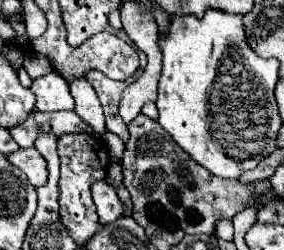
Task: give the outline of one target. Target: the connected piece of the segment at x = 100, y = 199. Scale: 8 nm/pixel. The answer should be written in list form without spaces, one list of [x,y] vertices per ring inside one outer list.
[[[94,182],[92,186],[92,198],[96,204],[96,212],[98,212],[98,220],[100,224],[110,224],[114,220],[118,220],[124,212],[124,206],[116,194],[116,190],[106,182]]]

